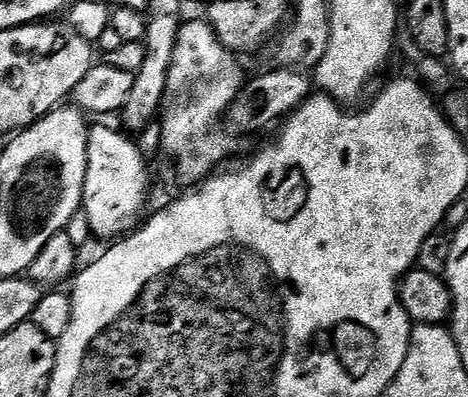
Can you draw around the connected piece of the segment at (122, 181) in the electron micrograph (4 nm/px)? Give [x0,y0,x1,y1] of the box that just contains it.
[82,124,150,241]

